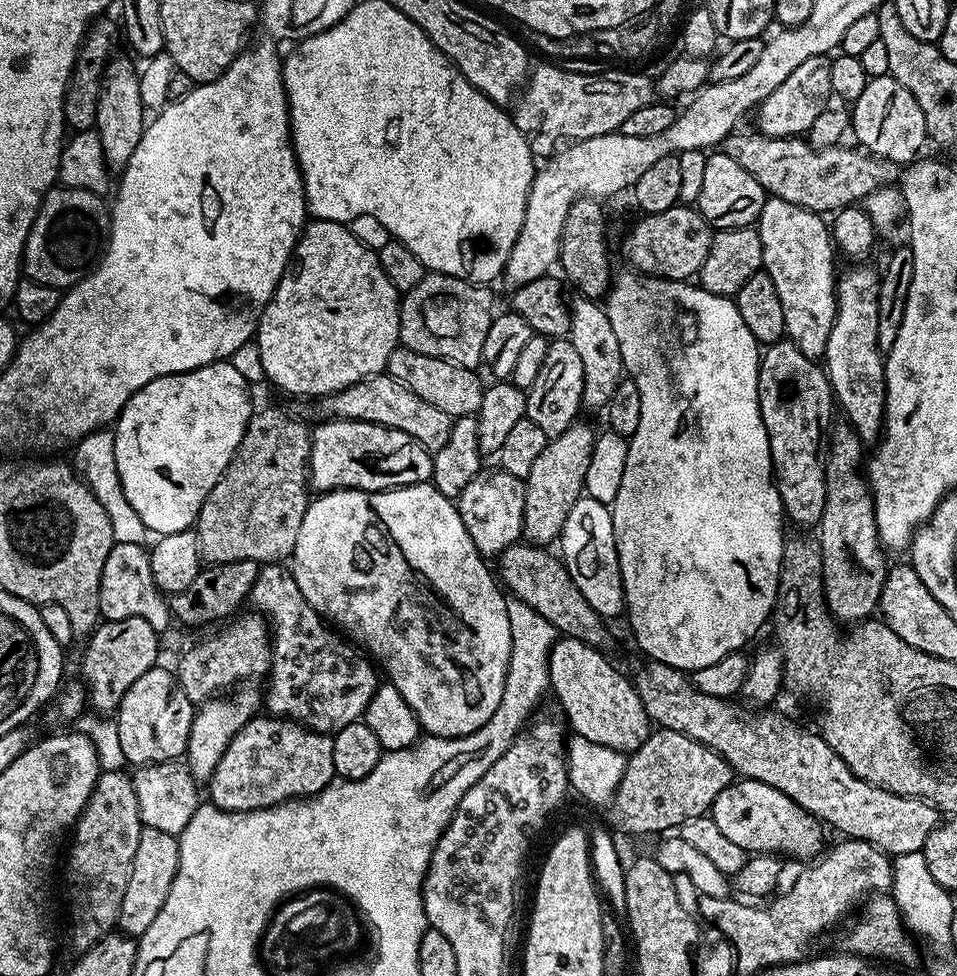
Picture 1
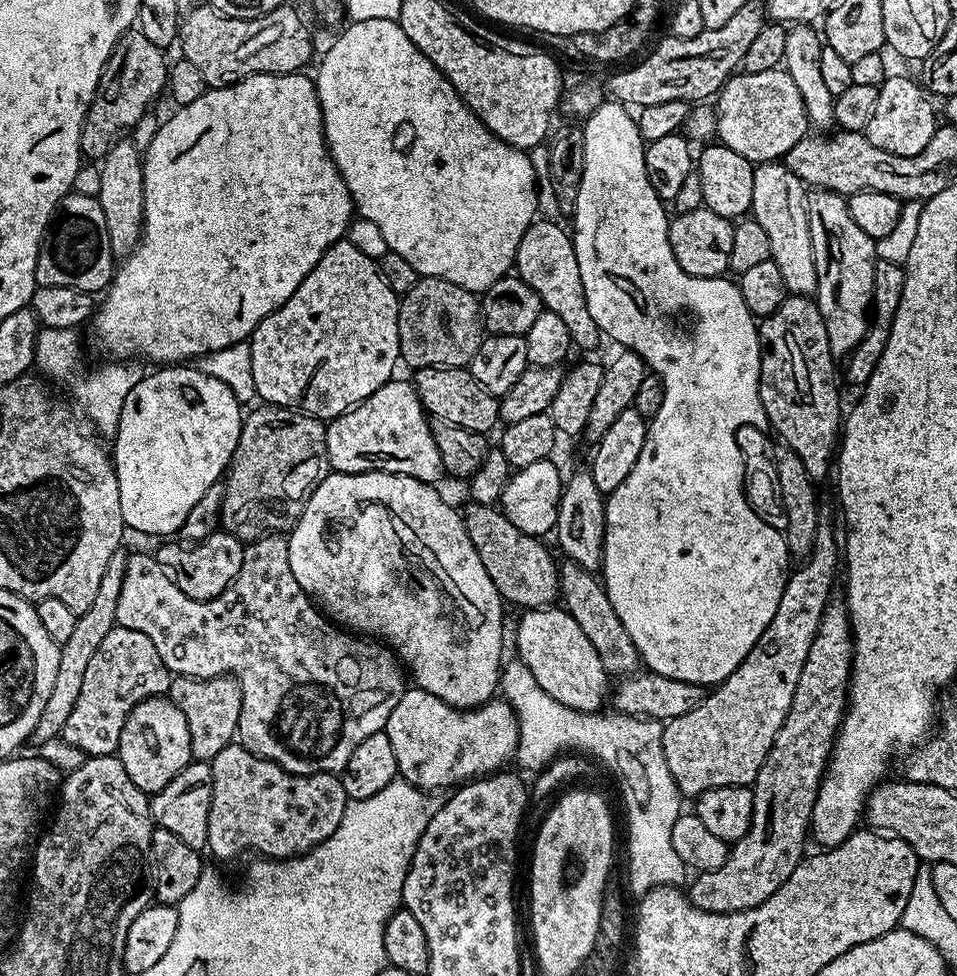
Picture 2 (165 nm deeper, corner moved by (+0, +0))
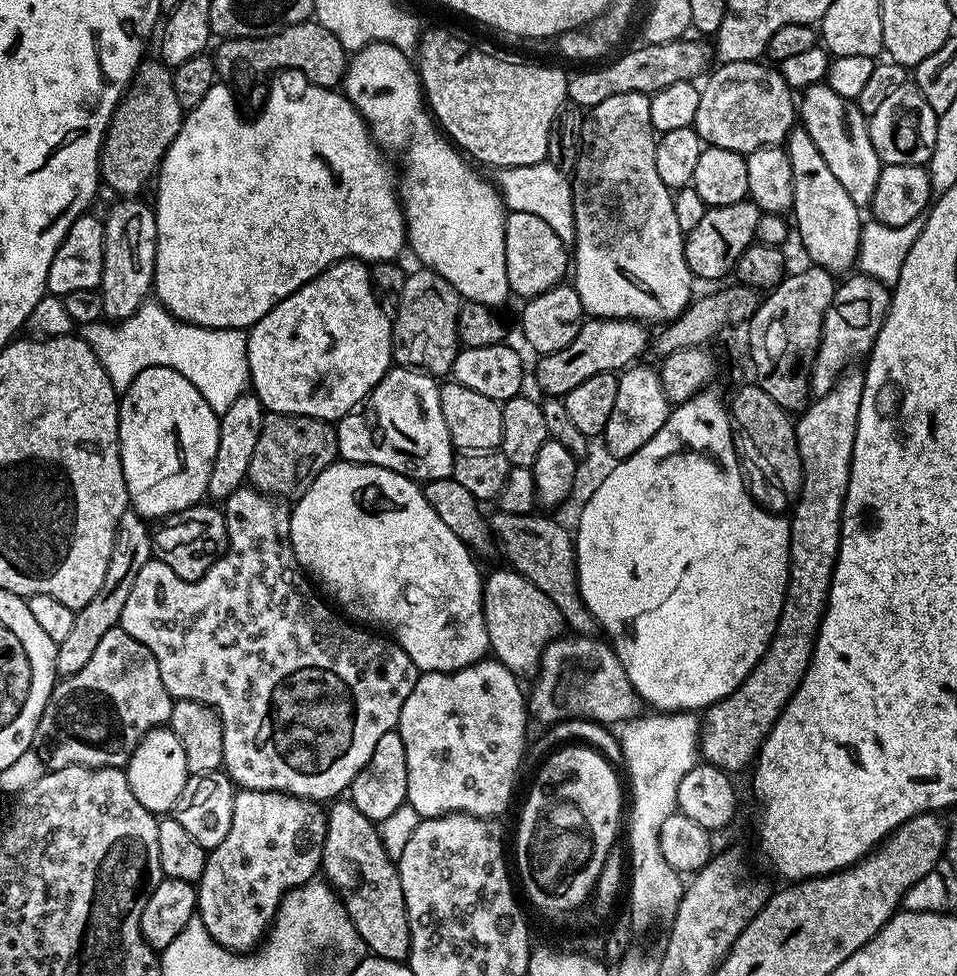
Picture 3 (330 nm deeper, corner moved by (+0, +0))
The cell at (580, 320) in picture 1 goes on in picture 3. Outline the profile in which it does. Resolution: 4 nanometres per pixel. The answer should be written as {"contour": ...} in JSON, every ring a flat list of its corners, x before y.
{"contour":[[508,212,504,217,506,230,506,278,508,287,523,298,546,294,546,290,565,283,570,272,570,248,565,240,554,234,550,222,542,222,535,214]]}

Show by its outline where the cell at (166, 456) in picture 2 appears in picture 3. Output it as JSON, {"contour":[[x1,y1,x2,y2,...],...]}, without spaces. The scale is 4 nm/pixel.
{"contour":[[154,366,142,370,134,382,119,397,120,401,120,461,128,491,131,511,149,522,174,516,205,499,210,482,212,459,218,450,217,412,198,394,198,390,176,368]]}

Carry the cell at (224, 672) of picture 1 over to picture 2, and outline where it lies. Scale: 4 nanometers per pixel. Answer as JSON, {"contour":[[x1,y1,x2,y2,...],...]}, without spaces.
{"contour":[[173,675,166,693,167,699,182,710,186,727,190,730,190,750,193,760,211,762,219,751,237,739,242,714,242,686,233,676,194,678]]}

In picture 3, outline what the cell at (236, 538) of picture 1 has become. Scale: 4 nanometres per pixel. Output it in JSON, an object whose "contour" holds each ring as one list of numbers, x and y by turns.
{"contour":[[272,414,265,419,262,426,262,434,258,434,258,446,254,446,254,454,250,458,250,470,248,471,247,483,258,491,268,496,277,498,299,497,307,485,322,474,330,465,338,459,336,451,336,429,327,420,315,420,309,416,282,416]]}

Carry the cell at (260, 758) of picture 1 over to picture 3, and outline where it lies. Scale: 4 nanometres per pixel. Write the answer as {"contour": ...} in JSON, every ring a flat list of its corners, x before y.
{"contour":[[249,788,237,791,230,831,216,848,208,852,206,870,196,889,198,918,217,944,244,954,265,939,282,897,291,888,302,886,321,871,320,855,324,849,327,821,325,809,315,800,303,800,301,796,290,796,286,792,263,792]]}

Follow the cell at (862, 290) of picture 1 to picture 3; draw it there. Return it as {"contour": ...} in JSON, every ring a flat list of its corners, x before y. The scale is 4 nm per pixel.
{"contour":[[802,126,793,127,789,132,786,151,794,170,794,198,790,212,791,215,796,215,794,228,795,231,796,228,800,231,800,244,815,267,824,268,833,274,847,273,847,268,852,268,857,263,859,244,862,241,862,210,854,202,854,198,846,194,846,190,838,183,838,178,834,178,830,166,826,166,826,161,822,159,818,146,814,146,814,138,810,138,810,134,806,134]]}

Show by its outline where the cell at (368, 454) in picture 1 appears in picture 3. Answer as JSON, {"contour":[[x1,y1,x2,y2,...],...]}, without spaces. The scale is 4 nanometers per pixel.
{"contour":[[403,366,389,368,363,404,343,416,335,429,336,451,351,464,373,464,379,468,394,470,417,482,446,478,452,474,456,452,452,446,450,430,446,430,446,418,442,418,440,384,437,377,427,372]]}

